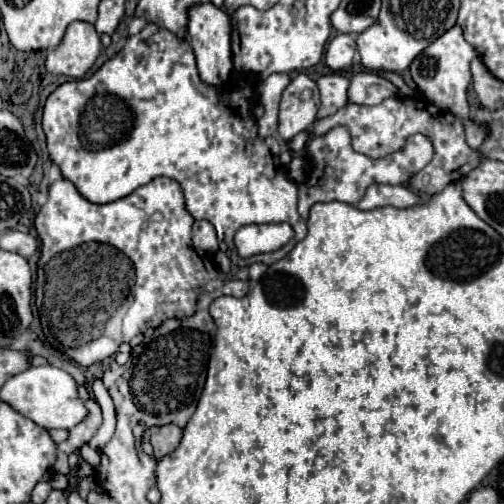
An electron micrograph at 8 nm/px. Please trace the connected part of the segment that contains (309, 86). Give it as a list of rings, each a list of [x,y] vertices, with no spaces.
[[[297,74],[283,92],[279,110],[279,134],[291,140],[295,134],[307,130],[319,110],[317,84],[307,74]]]

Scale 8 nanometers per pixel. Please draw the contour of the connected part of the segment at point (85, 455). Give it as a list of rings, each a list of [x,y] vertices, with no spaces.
[[[84,444],[80,448],[80,456],[88,462],[93,468],[100,464],[100,456],[98,451],[92,449],[88,444]]]

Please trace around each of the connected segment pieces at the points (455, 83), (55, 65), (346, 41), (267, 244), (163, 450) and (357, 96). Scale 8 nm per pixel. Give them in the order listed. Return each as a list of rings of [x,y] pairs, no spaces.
[[[453,26],[451,30],[447,30],[441,38],[437,38],[433,44],[429,44],[421,56],[417,56],[411,64],[411,76],[415,80],[415,84],[419,86],[419,90],[427,96],[427,100],[431,104],[435,104],[441,110],[453,112],[465,126],[465,136],[467,136],[467,144],[471,148],[479,148],[487,136],[487,130],[483,124],[477,124],[471,114],[469,114],[469,102],[467,102],[467,88],[471,82],[471,72],[469,72],[469,64],[471,60],[477,56],[477,52],[473,50],[471,44],[465,42],[463,38],[463,30],[459,26]]]
[[[71,22],[61,44],[49,50],[45,68],[51,74],[83,78],[101,52],[101,40],[93,24]]]
[[[337,34],[329,40],[325,62],[331,70],[347,70],[355,56],[355,38],[351,34]]]
[[[251,224],[235,234],[239,256],[247,258],[259,252],[273,252],[293,238],[293,228],[287,224]]]
[[[165,424],[165,426],[153,428],[153,430],[155,432],[151,434],[151,444],[153,444],[153,450],[155,450],[155,458],[159,460],[179,446],[183,430],[177,424]]]
[[[361,72],[351,78],[349,86],[349,102],[353,104],[379,104],[389,96],[395,96],[399,88],[391,84],[387,78],[375,72]]]

